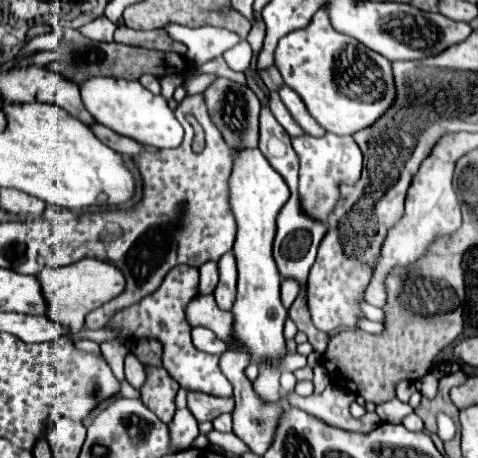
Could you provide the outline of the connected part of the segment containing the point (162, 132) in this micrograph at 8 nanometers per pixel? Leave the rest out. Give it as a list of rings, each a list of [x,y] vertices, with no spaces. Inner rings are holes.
[[[88,78],[80,86],[82,102],[86,110],[96,118],[96,122],[108,126],[110,130],[134,138],[142,144],[154,148],[178,148],[184,138],[184,128],[174,118],[174,110],[162,94],[152,94],[139,81],[120,80],[120,78]]]

